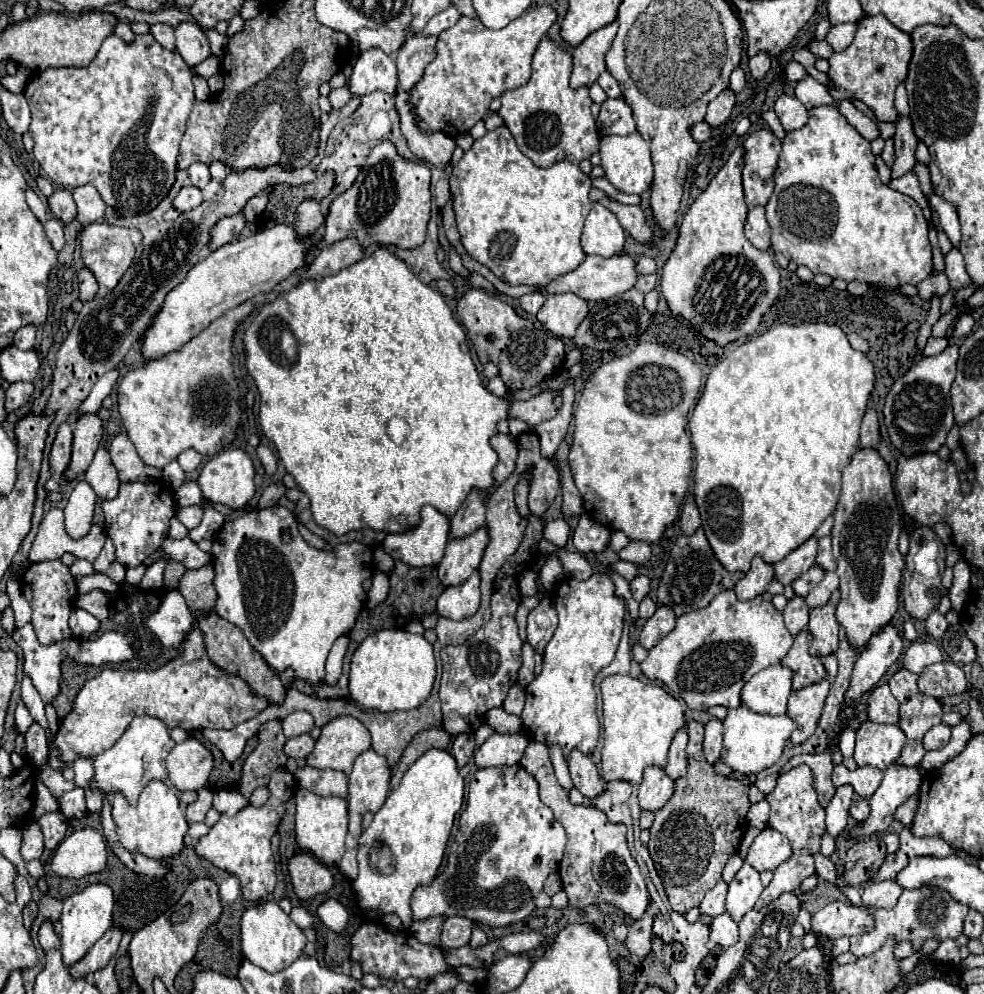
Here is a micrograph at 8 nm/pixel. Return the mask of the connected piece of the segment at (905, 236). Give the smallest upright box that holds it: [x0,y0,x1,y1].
[765,107,933,287]

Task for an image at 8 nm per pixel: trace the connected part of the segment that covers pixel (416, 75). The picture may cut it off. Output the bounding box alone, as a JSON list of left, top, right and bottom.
[397,35,437,91]

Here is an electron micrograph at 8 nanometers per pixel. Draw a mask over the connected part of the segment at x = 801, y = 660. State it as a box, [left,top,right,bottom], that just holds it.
[781,631,825,689]

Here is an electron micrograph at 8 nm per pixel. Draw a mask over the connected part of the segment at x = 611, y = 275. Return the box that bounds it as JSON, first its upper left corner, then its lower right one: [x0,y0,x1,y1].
[539,255,637,301]

